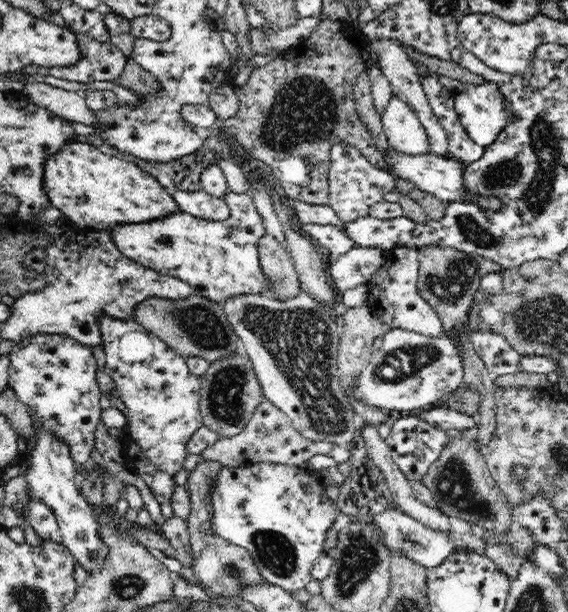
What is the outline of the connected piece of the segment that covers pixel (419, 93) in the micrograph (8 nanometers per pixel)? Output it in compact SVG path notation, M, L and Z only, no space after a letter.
M383 38L379 44L378 53L378 66L382 70L382 73L388 78L391 83L392 92L400 94L407 104L412 107L416 112L418 119L421 121L423 127L425 127L425 132L430 143L431 153L436 156L448 156L449 140L439 117L435 115L431 105L429 105L429 99L425 95L423 85L420 83L417 76L417 65L407 56L407 53L395 43L395 41L389 38Z

